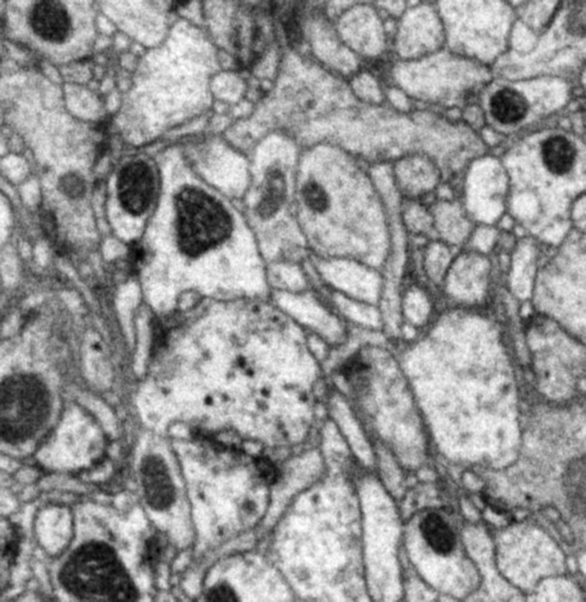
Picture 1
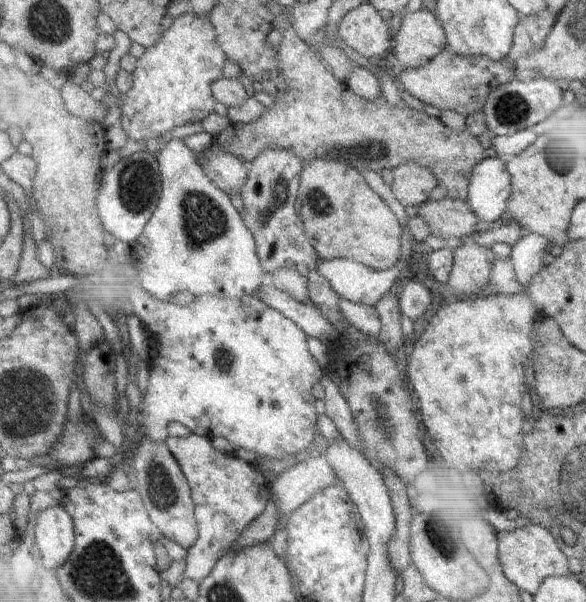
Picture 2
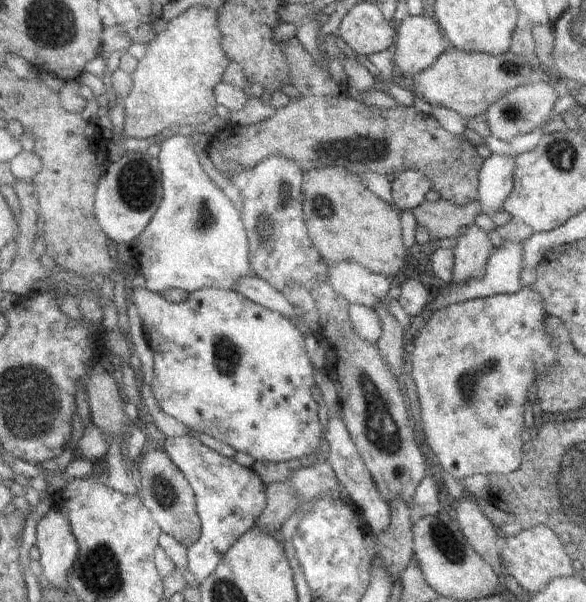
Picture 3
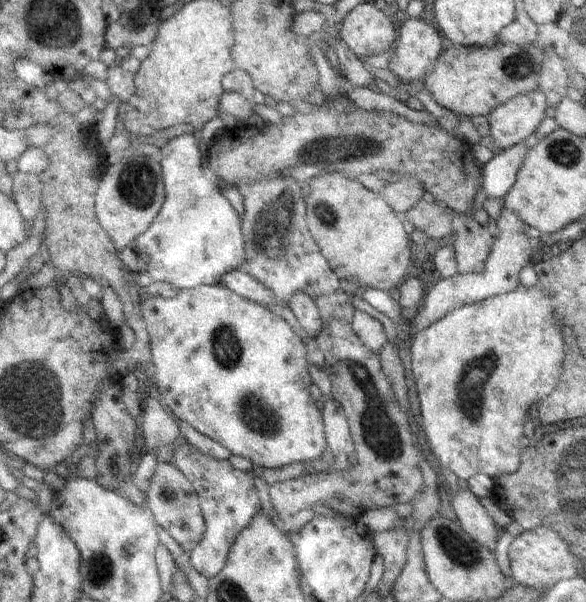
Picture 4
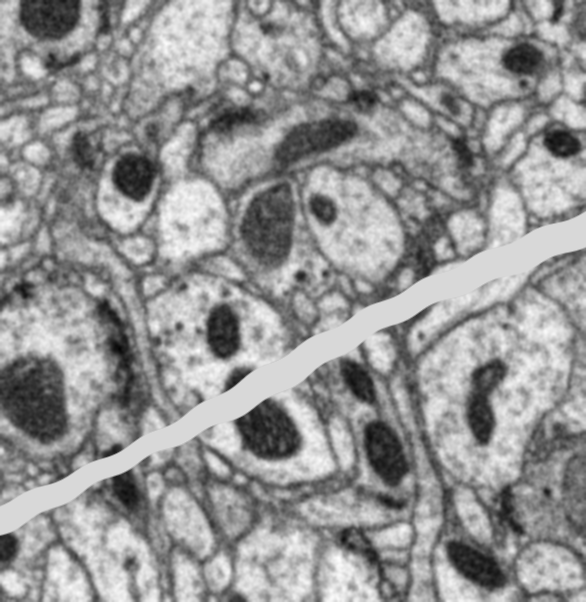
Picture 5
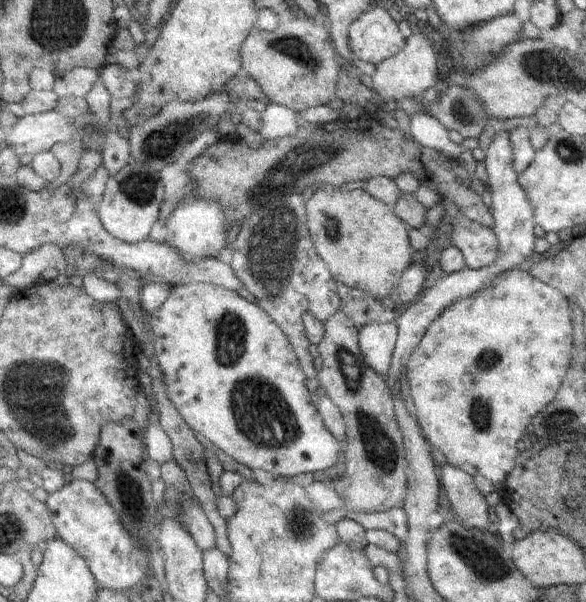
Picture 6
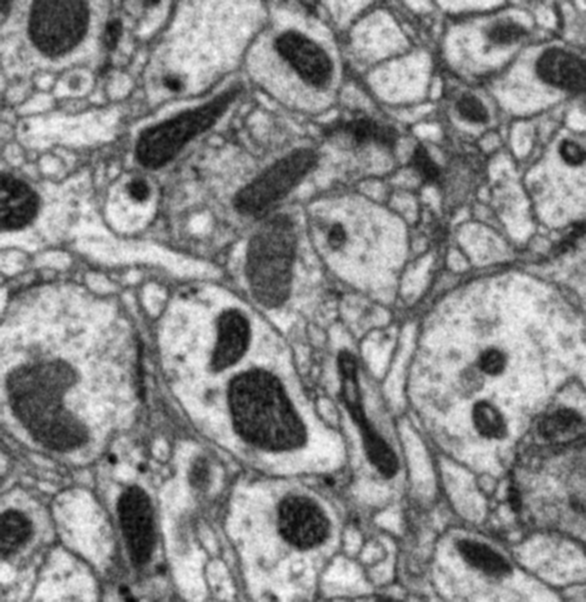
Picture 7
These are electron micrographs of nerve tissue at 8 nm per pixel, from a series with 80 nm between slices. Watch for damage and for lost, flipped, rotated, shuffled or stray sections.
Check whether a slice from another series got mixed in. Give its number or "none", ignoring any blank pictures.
none

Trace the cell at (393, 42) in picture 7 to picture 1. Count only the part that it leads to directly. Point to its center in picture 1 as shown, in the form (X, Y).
(361, 28)

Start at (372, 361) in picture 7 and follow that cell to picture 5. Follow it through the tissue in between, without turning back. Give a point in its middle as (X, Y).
(382, 351)

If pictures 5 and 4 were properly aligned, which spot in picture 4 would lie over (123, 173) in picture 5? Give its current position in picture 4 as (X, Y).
(128, 183)

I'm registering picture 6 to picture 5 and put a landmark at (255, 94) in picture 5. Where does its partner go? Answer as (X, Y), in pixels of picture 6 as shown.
(262, 110)

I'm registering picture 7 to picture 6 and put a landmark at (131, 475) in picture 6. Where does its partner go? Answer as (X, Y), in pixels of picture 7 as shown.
(131, 475)

